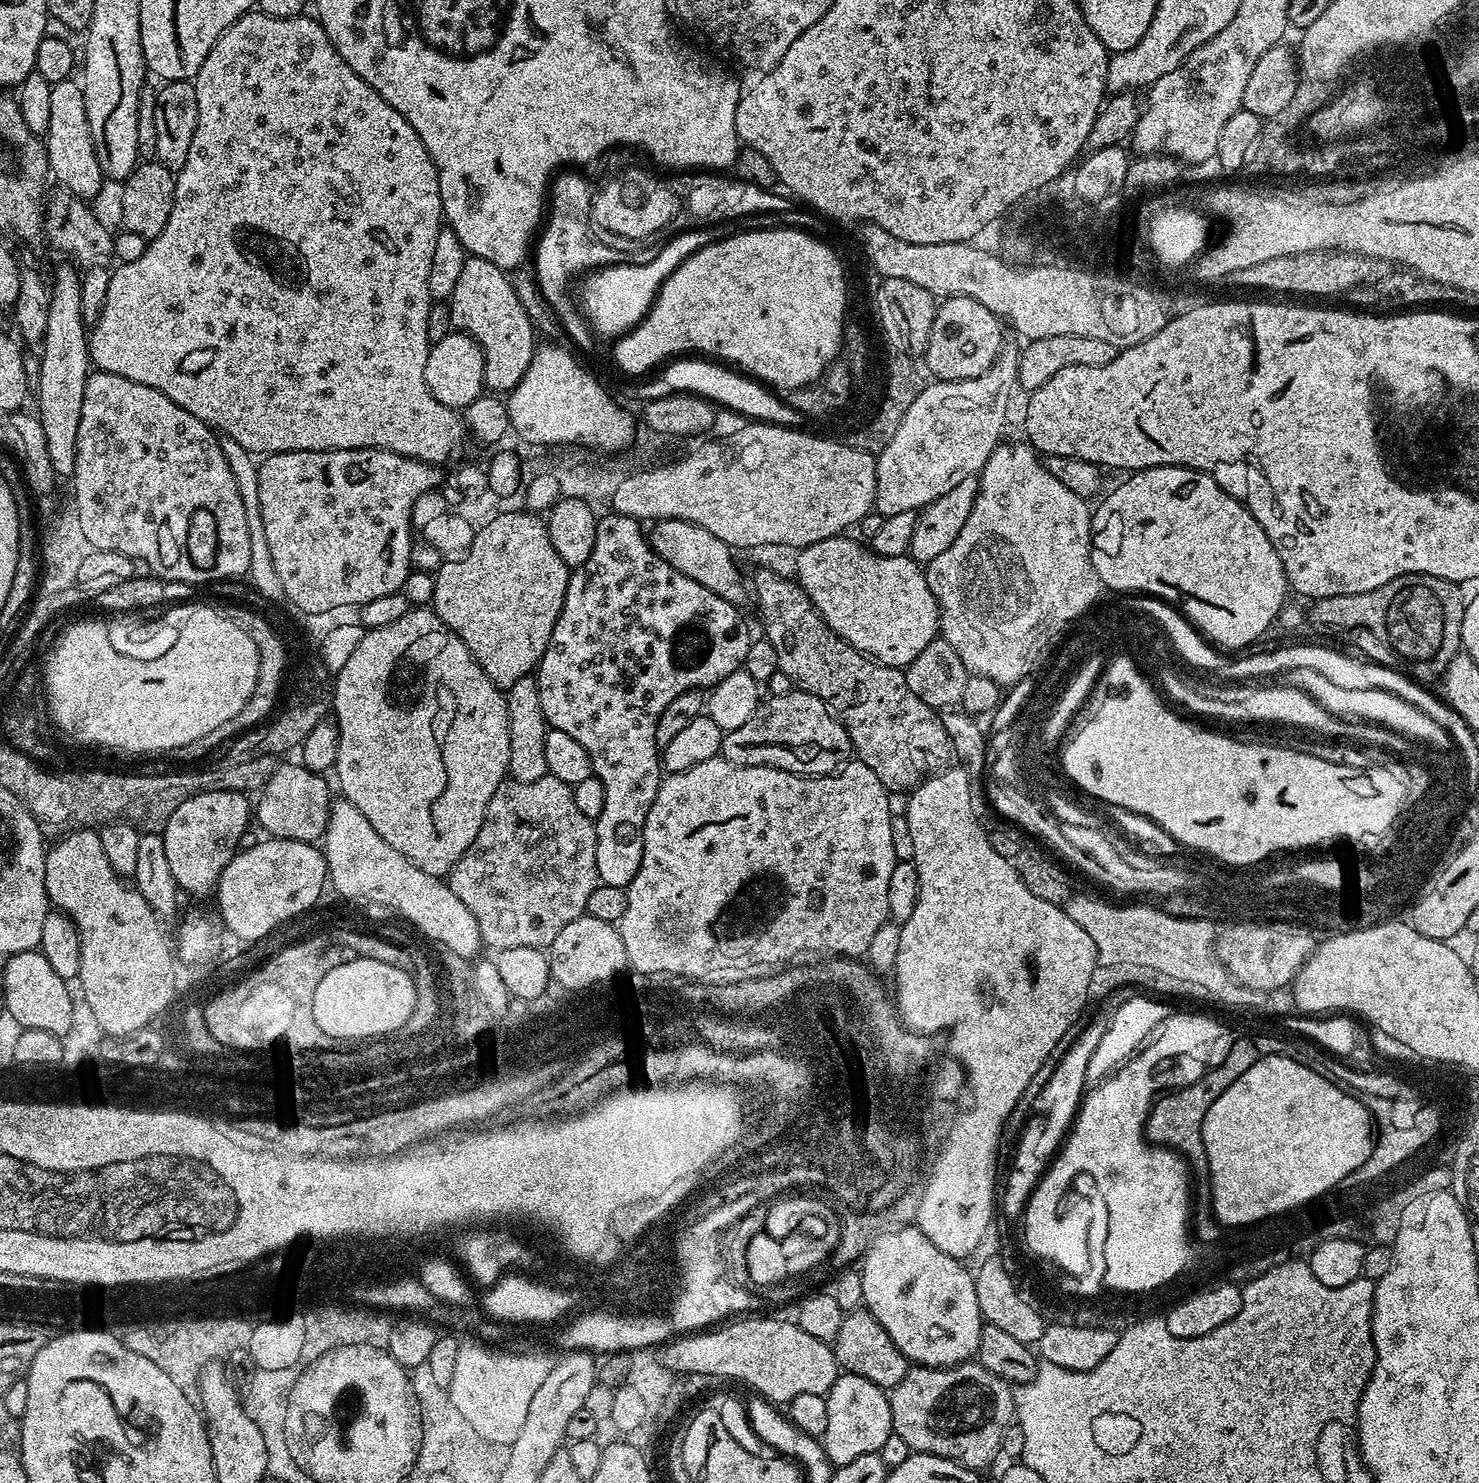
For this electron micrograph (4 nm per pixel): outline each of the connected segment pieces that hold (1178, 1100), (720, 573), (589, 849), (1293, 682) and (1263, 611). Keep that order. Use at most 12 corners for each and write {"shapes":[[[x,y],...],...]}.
{"shapes":[[[1201,1075],[1149,1108],[1148,1143],[1182,1144],[1199,1185],[1200,1234],[1218,1233],[1209,1217],[1208,1159],[1202,1142],[1214,1078]],[[657,520],[649,544],[678,574],[743,605],[746,576],[722,538]],[[509,779],[446,883],[547,950],[600,883],[571,784]],[[1305,668],[1283,672],[1330,715],[1364,722],[1396,714],[1398,733],[1452,741],[1448,731],[1401,696],[1334,688]],[[1136,470],[1092,513],[1105,589],[1221,649],[1290,596],[1258,518],[1210,474]]]}

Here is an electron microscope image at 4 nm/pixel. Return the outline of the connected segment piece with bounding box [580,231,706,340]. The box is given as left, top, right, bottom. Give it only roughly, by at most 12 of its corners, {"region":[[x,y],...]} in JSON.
{"region":[[705,231],[664,244],[648,263],[591,271],[580,297],[610,340],[648,315],[666,277],[704,247]]}

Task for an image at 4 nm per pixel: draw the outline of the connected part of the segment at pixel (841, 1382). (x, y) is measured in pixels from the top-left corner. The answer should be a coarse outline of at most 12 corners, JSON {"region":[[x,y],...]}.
{"region":[[837,1375],[822,1437],[829,1465],[879,1452],[893,1431],[885,1389]]}

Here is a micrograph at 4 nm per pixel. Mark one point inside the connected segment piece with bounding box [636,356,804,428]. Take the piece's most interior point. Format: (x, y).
(722, 385)

